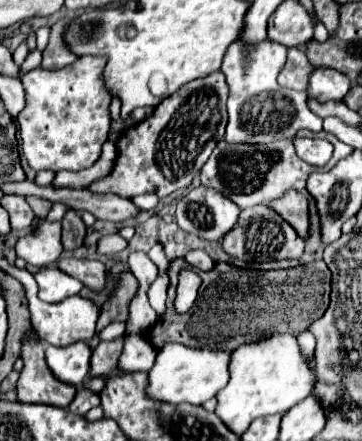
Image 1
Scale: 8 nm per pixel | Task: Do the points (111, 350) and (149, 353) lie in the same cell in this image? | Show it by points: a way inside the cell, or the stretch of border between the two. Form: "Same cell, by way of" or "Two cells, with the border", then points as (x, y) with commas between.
Two cells, with the border (119, 371), (119, 360), (122, 356), (126, 335)

